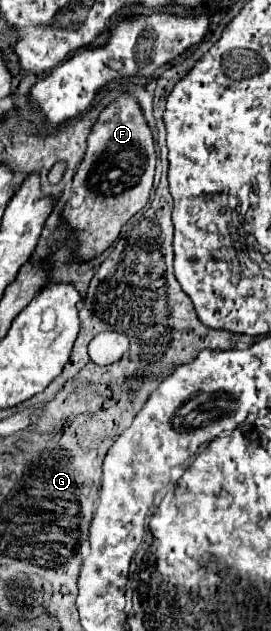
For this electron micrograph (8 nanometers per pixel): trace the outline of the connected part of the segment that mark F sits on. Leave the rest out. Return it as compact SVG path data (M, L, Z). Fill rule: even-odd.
M119 96L109 104L87 140L87 154L79 164L71 194L63 210L63 228L79 234L79 258L91 260L117 240L123 224L149 200L155 174L155 142L135 98Z

